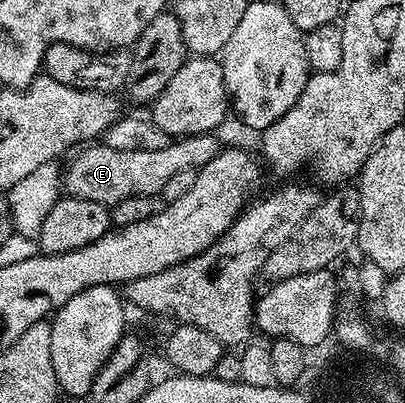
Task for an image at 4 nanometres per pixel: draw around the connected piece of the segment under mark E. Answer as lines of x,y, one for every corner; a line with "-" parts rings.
214,132
194,133
191,137
168,140
165,147
149,151
121,151
102,143
88,144
62,170
62,192
68,197
89,199
108,207
131,197
154,198
162,194
170,176
186,169
198,171
219,154
221,144
215,136

